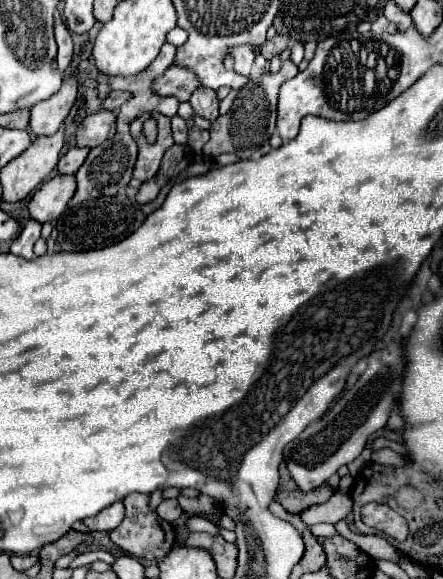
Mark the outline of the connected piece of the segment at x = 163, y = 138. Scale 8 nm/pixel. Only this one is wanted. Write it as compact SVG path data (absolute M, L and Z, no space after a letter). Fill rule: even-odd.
M144 113L144 115L140 115L138 119L132 121L130 131L132 131L132 137L138 143L138 161L136 161L132 177L140 179L140 181L148 181L156 175L160 161L162 161L162 155L174 143L172 131L170 131L170 119L164 117L164 115L158 115L158 113ZM148 119L154 119L158 123L158 137L156 137L154 143L150 143L142 133L142 125Z

